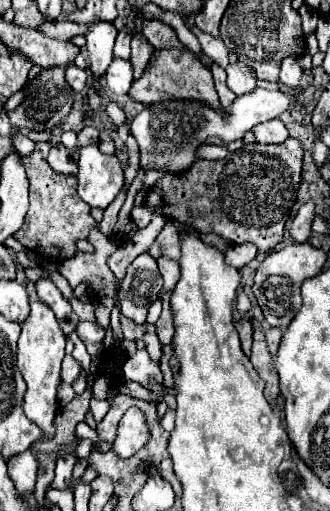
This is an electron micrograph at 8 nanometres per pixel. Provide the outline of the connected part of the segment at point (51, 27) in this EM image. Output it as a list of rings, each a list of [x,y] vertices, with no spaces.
[[[56,20],[56,22],[46,22],[40,30],[44,30],[44,34],[54,36],[58,40],[70,40],[78,34],[86,34],[86,24],[76,24],[76,22],[68,22],[68,20]]]

